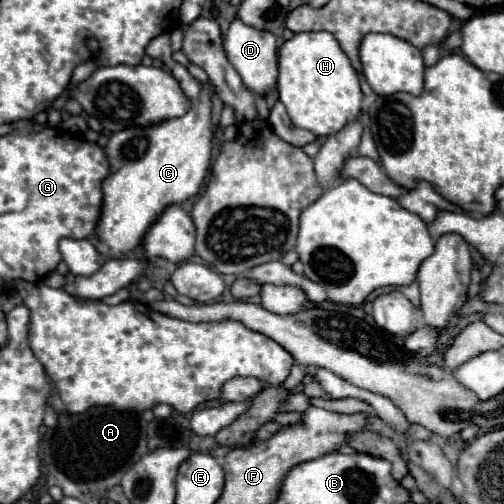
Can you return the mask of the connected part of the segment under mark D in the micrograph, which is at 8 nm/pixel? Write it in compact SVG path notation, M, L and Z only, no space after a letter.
M235 19L229 25L229 31L225 35L225 53L235 67L235 71L241 75L243 83L257 95L267 95L275 83L277 83L277 43L275 35L251 25L245 25L243 21Z

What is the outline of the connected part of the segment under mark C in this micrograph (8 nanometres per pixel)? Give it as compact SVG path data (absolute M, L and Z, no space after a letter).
M169 33L155 37L146 48L146 54L161 61L173 73L191 107L183 117L165 119L161 123L147 127L117 131L105 145L105 153L111 163L111 173L103 181L105 199L103 199L103 215L97 227L99 239L97 249L101 251L101 255L109 257L131 257L131 255L141 257L137 249L141 247L141 239L149 229L149 225L159 217L159 213L165 207L173 203L183 203L201 189L211 161L213 149L211 99L215 95L215 87L211 83L205 85L199 83L189 75L189 71L183 65L171 59Z

